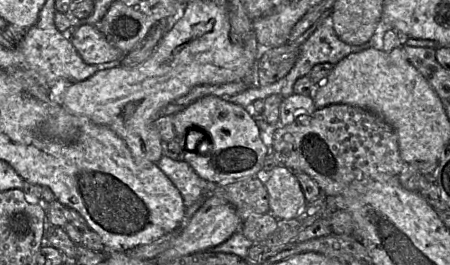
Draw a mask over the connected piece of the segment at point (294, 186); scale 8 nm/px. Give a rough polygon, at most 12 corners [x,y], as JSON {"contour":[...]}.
{"contour":[[279,165],[262,180],[279,220],[306,205],[295,172]]}

